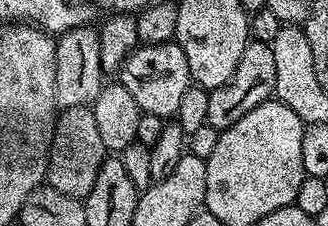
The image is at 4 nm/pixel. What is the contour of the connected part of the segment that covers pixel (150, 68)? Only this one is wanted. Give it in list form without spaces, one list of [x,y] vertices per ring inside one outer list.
[[[173,41],[147,43],[135,48],[122,63],[120,82],[124,85],[124,89],[128,89],[128,93],[132,93],[136,105],[140,105],[144,113],[155,114],[165,121],[177,116],[180,101],[192,85],[188,60],[184,58],[184,49],[180,49],[180,45]]]

